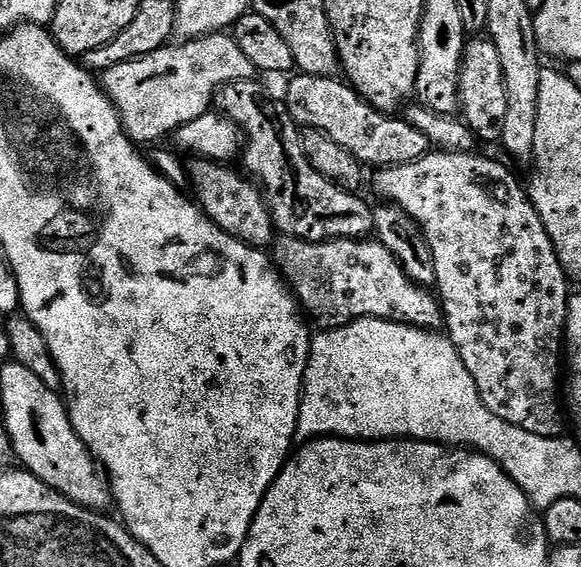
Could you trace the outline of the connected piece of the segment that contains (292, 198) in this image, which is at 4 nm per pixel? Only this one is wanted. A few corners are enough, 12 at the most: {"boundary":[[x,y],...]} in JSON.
{"boundary":[[253,79],[216,106],[247,136],[278,232],[365,239],[374,208],[307,161],[302,128]]}

